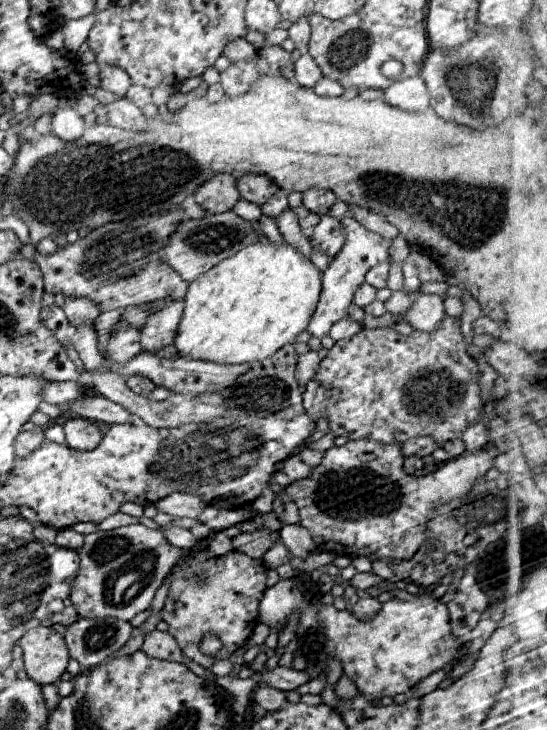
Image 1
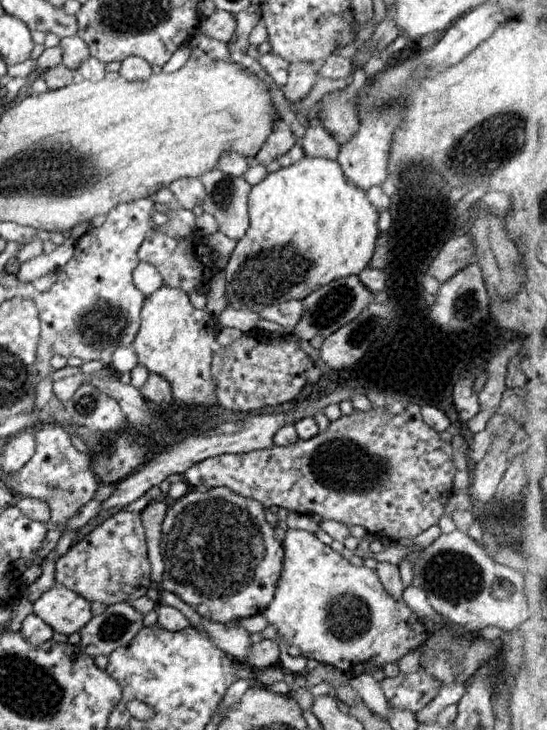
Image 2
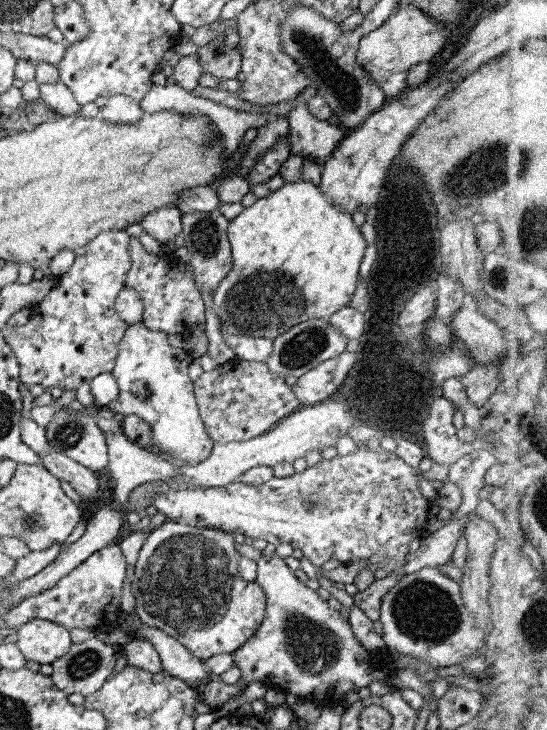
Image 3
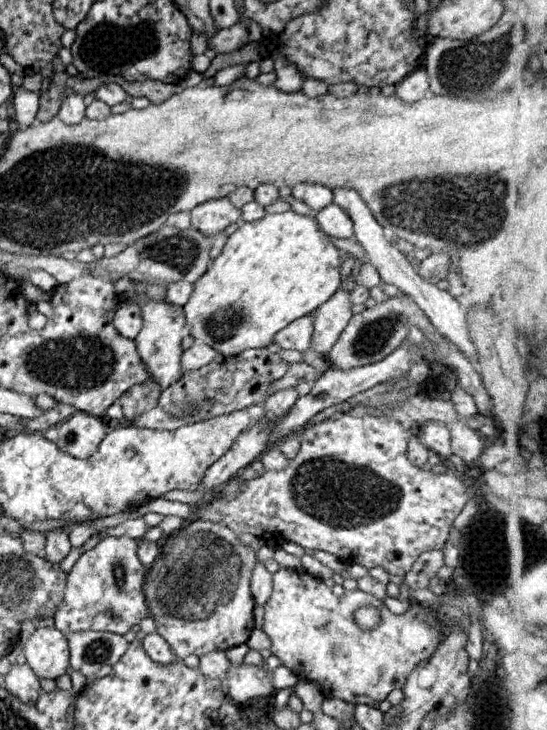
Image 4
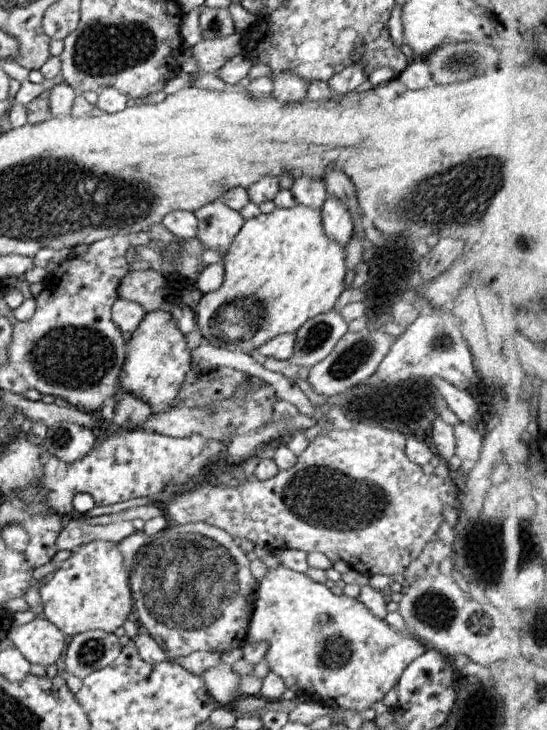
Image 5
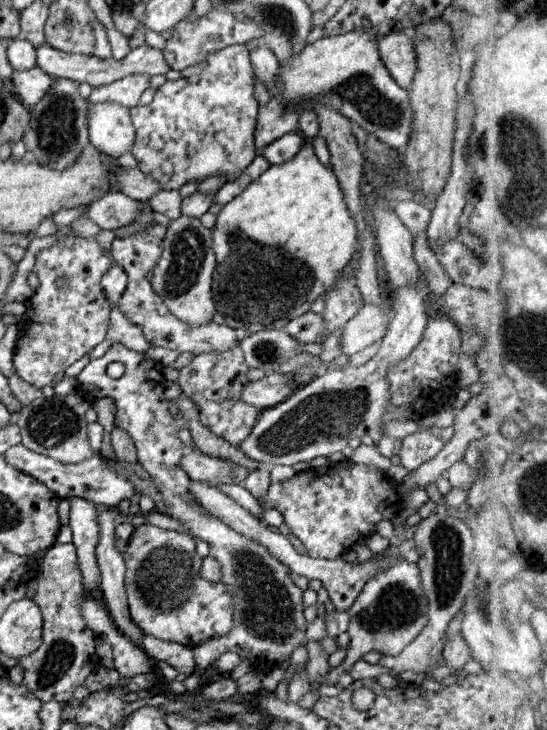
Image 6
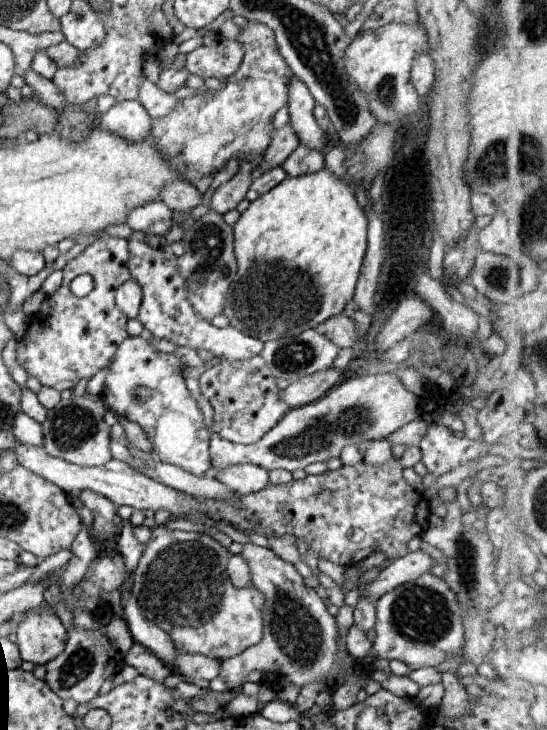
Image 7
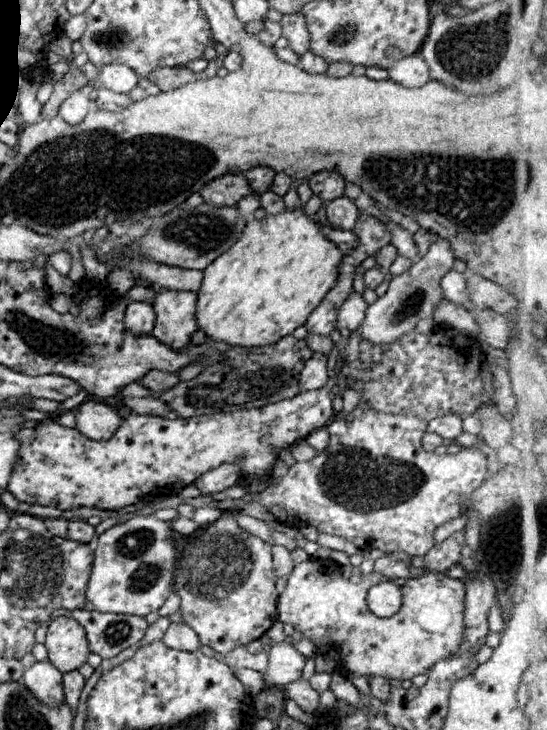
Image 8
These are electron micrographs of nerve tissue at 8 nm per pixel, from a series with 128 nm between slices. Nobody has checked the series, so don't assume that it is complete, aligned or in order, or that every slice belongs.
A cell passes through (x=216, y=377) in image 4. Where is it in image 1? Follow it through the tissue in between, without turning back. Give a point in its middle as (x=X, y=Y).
(x=270, y=388)

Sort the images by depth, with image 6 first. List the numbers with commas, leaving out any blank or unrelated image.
6, 7, 3, 2, 5, 4, 8, 1

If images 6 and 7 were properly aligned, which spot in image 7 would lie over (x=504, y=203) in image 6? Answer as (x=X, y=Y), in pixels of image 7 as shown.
(x=525, y=212)

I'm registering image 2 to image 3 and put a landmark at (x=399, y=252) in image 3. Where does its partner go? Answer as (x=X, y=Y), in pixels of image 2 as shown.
(x=419, y=218)

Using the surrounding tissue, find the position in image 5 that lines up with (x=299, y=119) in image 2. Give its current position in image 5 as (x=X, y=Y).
(x=282, y=153)

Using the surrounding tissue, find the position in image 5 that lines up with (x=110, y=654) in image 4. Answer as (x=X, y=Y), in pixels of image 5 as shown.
(x=103, y=650)

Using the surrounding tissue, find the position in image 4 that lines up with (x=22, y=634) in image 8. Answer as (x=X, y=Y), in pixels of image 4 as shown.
(x=6, y=648)

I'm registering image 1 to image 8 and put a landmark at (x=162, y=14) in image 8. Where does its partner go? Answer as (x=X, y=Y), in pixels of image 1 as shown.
(x=158, y=25)

